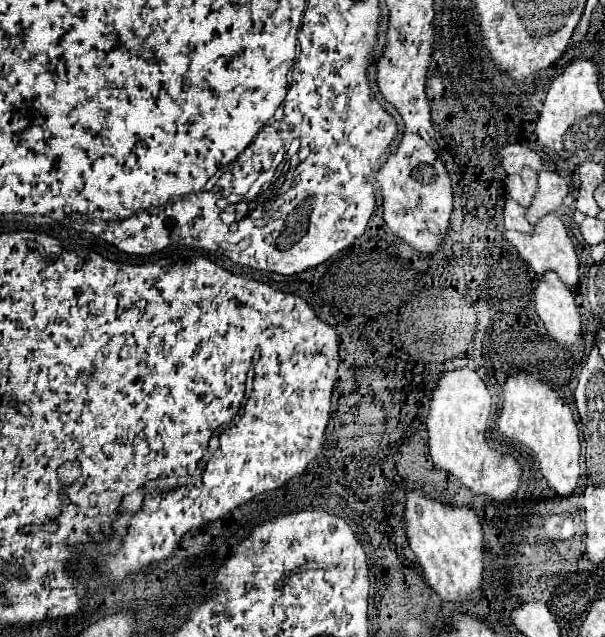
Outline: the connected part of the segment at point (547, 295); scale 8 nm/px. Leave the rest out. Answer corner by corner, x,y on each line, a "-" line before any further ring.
540,275
534,289
536,313
548,333
562,345
574,345
580,337
580,315
572,291
558,275

